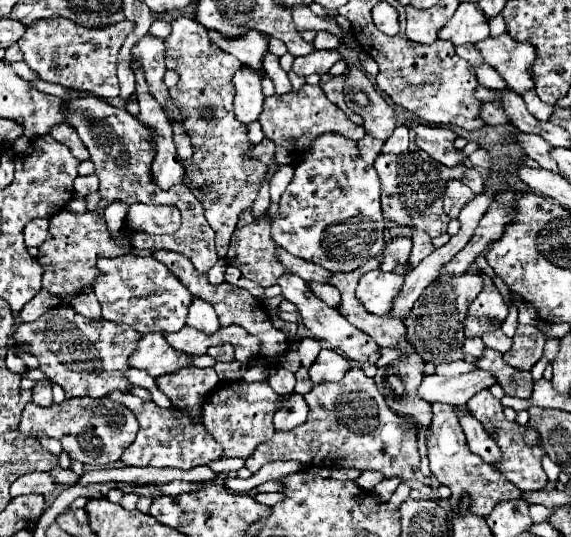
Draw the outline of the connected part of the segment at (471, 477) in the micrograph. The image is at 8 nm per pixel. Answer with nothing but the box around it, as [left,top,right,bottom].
[427,403,521,515]

